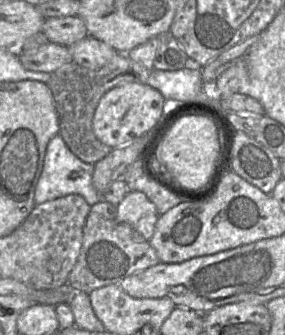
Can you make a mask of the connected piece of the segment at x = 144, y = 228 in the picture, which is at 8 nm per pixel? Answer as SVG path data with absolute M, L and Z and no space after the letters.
M129 191L117 205L116 220L131 226L146 241L152 238L159 216L155 204L140 191Z

